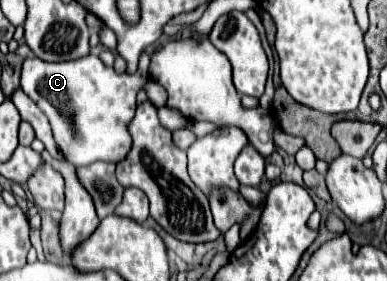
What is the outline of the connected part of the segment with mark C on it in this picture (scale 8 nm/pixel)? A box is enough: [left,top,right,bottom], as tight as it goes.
[22,54,150,166]

